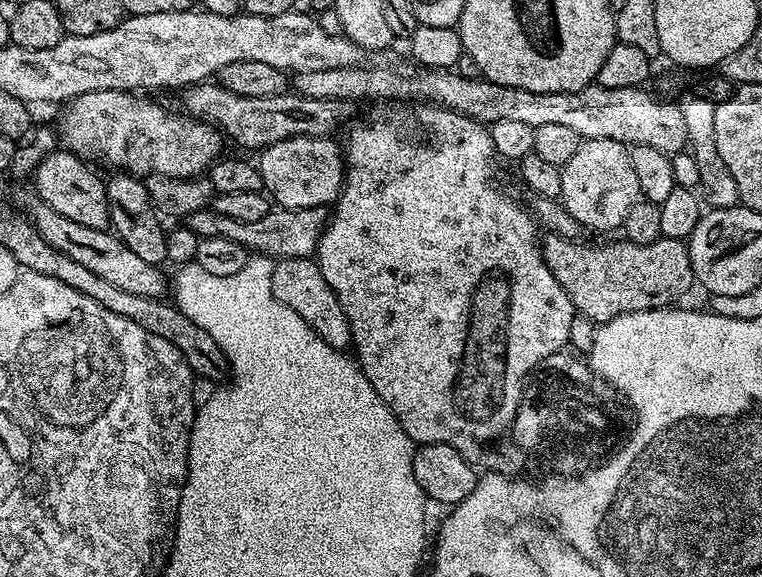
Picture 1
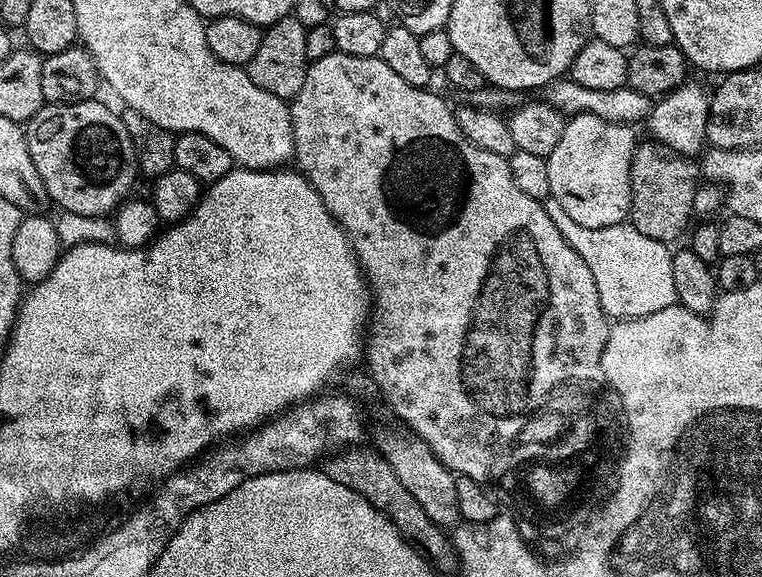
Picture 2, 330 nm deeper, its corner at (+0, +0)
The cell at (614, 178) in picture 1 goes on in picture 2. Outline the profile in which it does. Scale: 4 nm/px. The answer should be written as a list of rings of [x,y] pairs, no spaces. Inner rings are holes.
[[[598,114],[567,117],[562,138],[548,157],[551,197],[562,204],[579,225],[610,227],[623,224],[632,211],[630,166],[638,143],[637,129],[630,124],[610,122]]]

